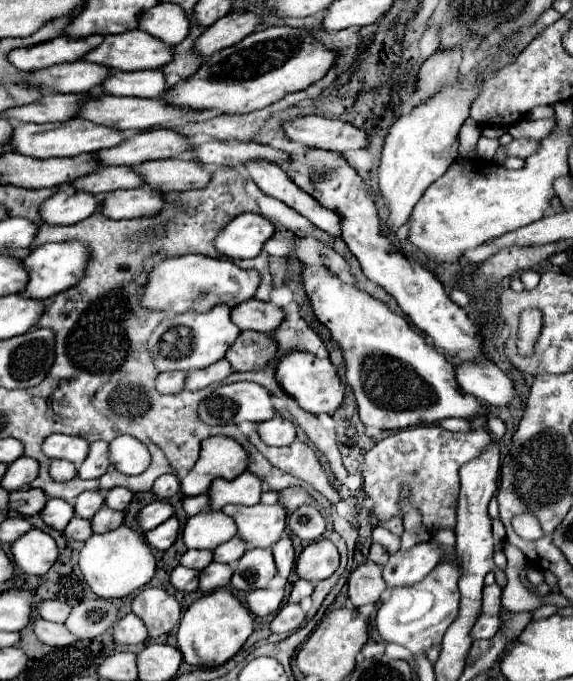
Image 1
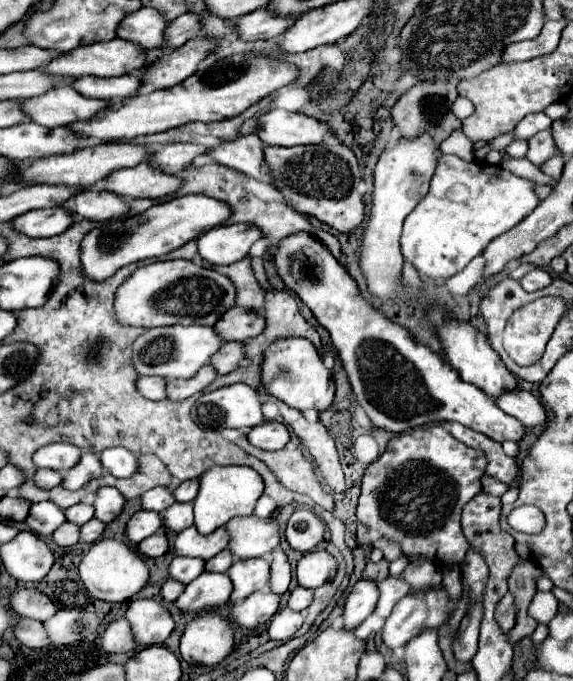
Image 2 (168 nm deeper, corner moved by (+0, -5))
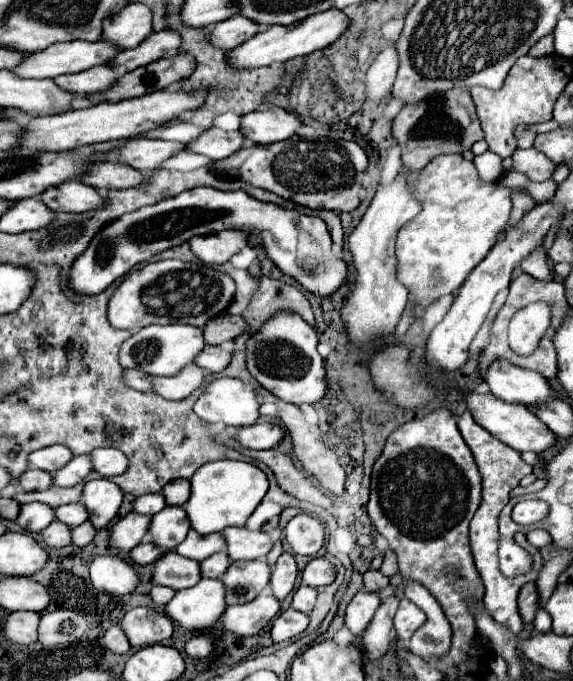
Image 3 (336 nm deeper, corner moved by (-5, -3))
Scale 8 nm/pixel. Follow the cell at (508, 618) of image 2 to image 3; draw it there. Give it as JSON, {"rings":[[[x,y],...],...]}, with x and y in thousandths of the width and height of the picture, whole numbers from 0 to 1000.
{"rings":[[[927,855],[927,858],[916,858],[916,860],[909,863],[902,887],[906,887],[906,902],[909,902],[913,913],[916,913],[916,916],[920,916],[920,913],[930,913],[934,899],[937,899],[937,893],[941,893],[941,887],[937,887],[937,866],[934,866],[934,858],[930,858],[930,855]]]}

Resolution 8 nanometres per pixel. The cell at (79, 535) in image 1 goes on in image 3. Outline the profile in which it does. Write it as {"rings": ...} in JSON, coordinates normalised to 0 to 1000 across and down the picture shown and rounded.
{"rings":[[[92,767],[89,772],[82,772],[82,778],[72,781],[72,790],[79,793],[82,802],[106,805],[106,802],[124,799],[124,775],[110,767]]]}

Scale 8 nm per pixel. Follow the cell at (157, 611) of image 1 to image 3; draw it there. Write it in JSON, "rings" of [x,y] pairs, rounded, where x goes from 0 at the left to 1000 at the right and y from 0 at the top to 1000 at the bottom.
{"rings":[[[243,890],[225,896],[218,902],[218,910],[211,910],[211,922],[218,925],[232,952],[274,946],[281,940],[298,937],[302,931],[298,907],[264,890]]]}

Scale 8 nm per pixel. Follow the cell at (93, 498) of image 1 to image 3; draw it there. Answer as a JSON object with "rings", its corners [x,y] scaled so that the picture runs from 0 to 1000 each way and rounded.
{"rings":[[[141,737],[103,743],[103,746],[96,749],[96,758],[99,758],[103,767],[110,767],[110,769],[117,769],[117,772],[124,772],[124,775],[138,772],[141,767],[148,767],[148,764],[155,761],[152,746],[148,746]]]}

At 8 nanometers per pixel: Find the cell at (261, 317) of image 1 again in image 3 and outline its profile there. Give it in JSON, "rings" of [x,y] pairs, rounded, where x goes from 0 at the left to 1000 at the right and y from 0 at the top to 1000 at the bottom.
{"rings":[[[386,461],[358,479],[354,493],[361,496],[361,505],[386,505],[393,499],[410,499],[424,488],[431,488],[431,473],[424,464]]]}

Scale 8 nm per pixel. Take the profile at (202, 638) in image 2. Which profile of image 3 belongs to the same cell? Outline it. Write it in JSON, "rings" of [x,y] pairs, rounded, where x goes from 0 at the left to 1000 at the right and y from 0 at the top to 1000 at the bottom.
{"rings":[[[347,931],[347,934],[337,934],[323,946],[323,960],[333,963],[333,966],[361,966],[372,957],[372,952],[375,952],[372,940],[358,931]]]}

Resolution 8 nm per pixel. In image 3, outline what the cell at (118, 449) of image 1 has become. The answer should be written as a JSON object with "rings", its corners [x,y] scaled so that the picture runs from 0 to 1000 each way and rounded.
{"rings":[[[169,658],[159,664],[162,687],[180,699],[215,696],[225,687],[225,673],[208,658]]]}

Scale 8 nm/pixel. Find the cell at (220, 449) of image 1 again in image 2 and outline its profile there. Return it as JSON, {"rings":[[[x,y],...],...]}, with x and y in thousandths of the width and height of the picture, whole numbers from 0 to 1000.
{"rings":[[[325,705],[325,708],[314,708],[311,717],[300,720],[304,722],[304,731],[307,737],[335,737],[342,722],[346,722],[346,705]]]}

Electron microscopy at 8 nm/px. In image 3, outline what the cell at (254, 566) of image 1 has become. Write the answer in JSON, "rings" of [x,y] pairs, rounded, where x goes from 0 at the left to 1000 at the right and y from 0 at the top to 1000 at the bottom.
{"rings":[[[462,822],[438,825],[403,825],[389,855],[396,863],[396,887],[438,884],[473,849],[473,831]]]}

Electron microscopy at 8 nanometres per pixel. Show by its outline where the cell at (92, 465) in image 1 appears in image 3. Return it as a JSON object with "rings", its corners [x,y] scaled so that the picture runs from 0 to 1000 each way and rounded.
{"rings":[[[141,667],[141,670],[131,670],[117,684],[110,684],[106,690],[99,690],[92,696],[92,711],[96,714],[131,714],[138,708],[148,705],[148,699],[162,690],[162,681],[159,681],[159,673],[155,667]]]}

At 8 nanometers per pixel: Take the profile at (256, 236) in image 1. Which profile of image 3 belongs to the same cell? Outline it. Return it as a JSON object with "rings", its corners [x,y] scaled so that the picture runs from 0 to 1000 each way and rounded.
{"rings":[[[386,338],[375,344],[333,349],[337,373],[358,388],[393,388],[431,361],[431,341],[424,338]]]}

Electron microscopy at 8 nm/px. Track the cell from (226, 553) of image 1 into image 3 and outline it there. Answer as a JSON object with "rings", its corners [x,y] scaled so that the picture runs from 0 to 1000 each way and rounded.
{"rings":[[[379,811],[375,816],[365,816],[361,822],[351,825],[351,846],[358,846],[358,849],[386,849],[396,840],[400,828],[403,828],[400,816],[393,811]]]}

